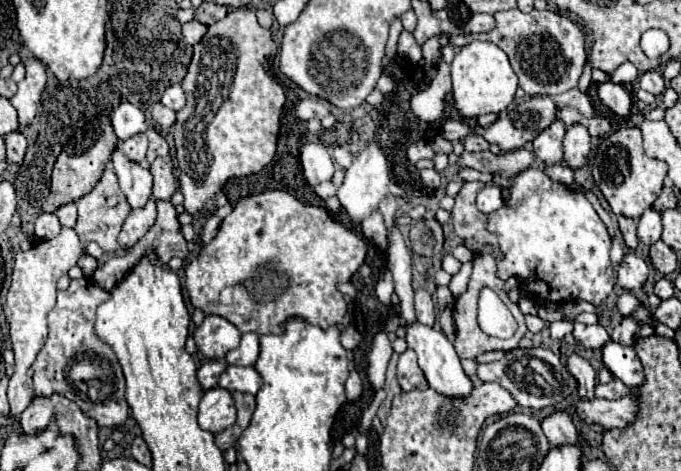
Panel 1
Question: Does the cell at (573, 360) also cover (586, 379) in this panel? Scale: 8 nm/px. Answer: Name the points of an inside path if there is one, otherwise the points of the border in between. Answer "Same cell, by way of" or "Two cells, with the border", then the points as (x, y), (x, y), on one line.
Same cell, by way of (584, 368)

